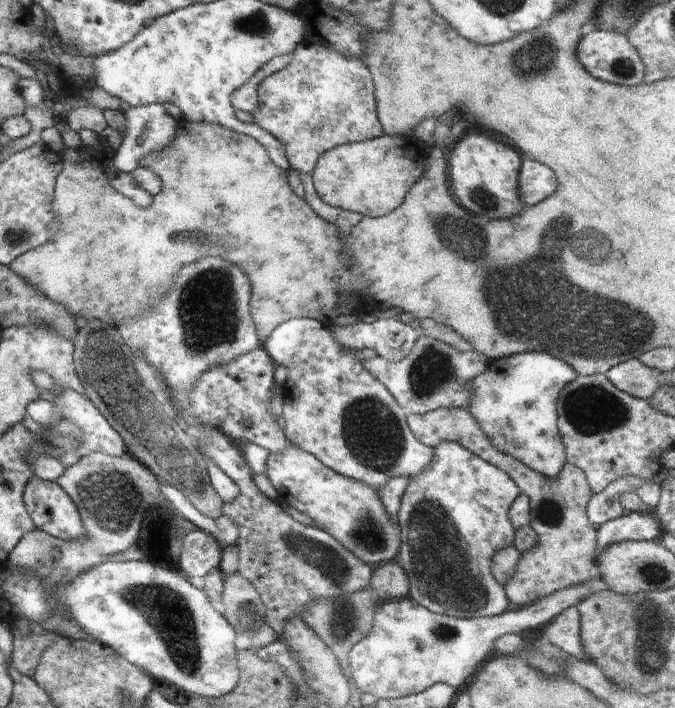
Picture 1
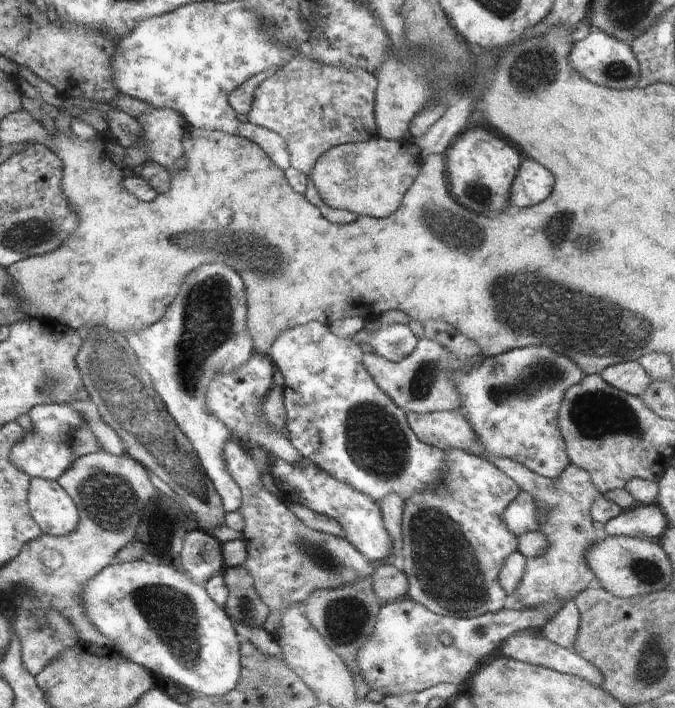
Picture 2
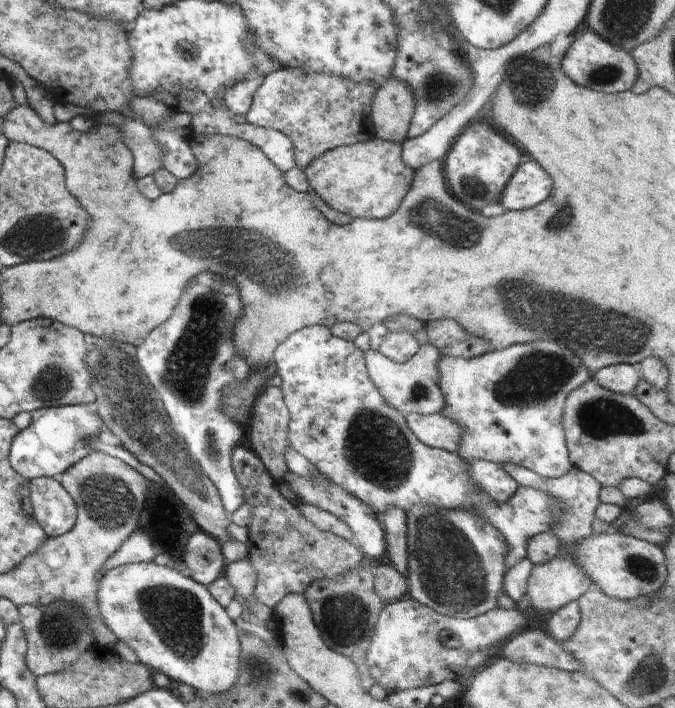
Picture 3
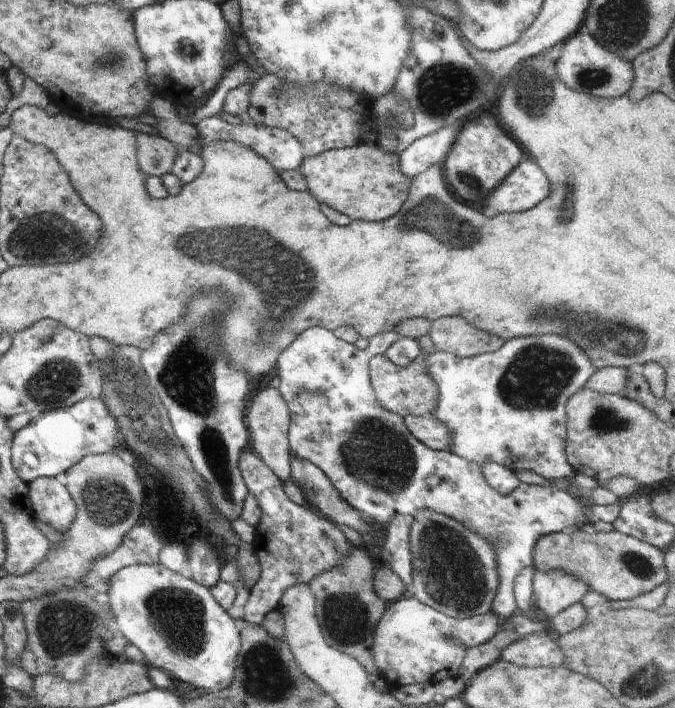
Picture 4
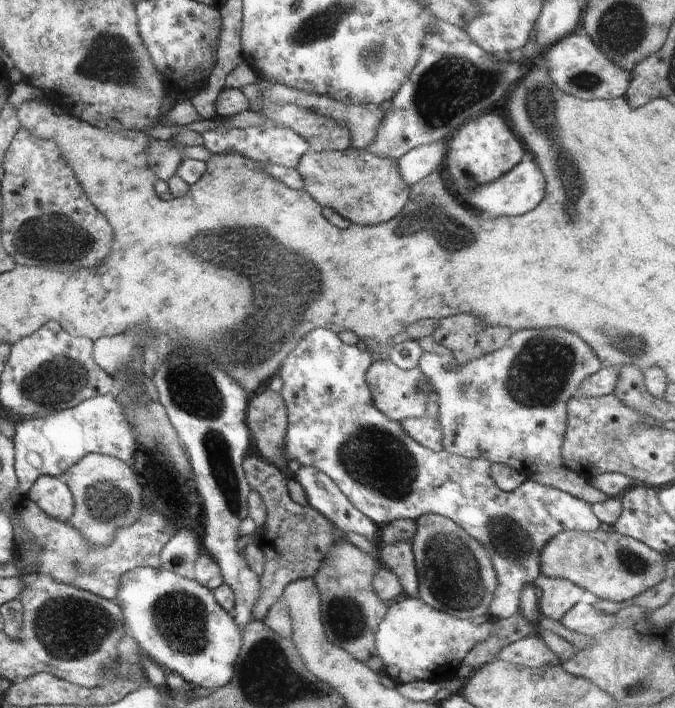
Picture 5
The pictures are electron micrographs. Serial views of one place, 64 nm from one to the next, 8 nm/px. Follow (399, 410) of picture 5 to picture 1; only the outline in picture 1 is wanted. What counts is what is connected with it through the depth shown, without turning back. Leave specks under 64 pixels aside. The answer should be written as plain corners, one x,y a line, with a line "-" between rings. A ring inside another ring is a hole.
421,334
408,356
398,362
387,361
377,355
361,363
376,380
384,384
384,388
388,388
388,392
407,415
423,415
437,408
470,408
472,380
488,370
489,362
490,360
479,352
458,352
444,342

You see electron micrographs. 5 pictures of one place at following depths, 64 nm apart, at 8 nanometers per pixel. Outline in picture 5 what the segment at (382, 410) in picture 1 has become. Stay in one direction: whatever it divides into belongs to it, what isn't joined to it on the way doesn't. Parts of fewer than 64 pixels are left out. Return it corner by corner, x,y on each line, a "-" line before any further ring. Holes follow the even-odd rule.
318,328
308,332
284,358
277,372
282,380
280,394
289,419
285,439
285,459
298,460
326,474
359,512
375,524
396,520
417,520
425,513
435,513
456,522
486,550
492,560
498,585
487,613
508,619
520,611
522,590
541,574
539,555
547,541
563,531
596,531
598,518
587,501
572,497
559,489
526,480
514,491
502,491
492,481
491,464
486,458
468,459
447,451
433,452
413,440
400,421
393,420
376,408
368,382
367,371
374,363
375,352
348,346
330,330

